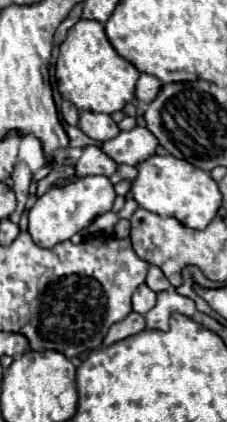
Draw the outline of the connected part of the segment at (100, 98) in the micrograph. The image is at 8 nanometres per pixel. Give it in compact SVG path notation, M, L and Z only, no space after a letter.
M81 19L69 29L67 39L61 43L55 75L59 93L77 109L91 113L115 113L135 101L135 83L141 73L113 49L101 23Z

